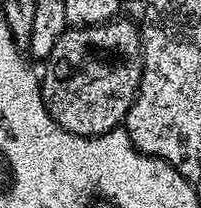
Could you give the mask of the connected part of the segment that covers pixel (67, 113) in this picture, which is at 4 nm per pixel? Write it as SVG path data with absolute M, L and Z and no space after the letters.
M123 19L68 27L42 65L43 101L51 117L67 132L100 136L126 121L143 73L143 37L138 23Z

